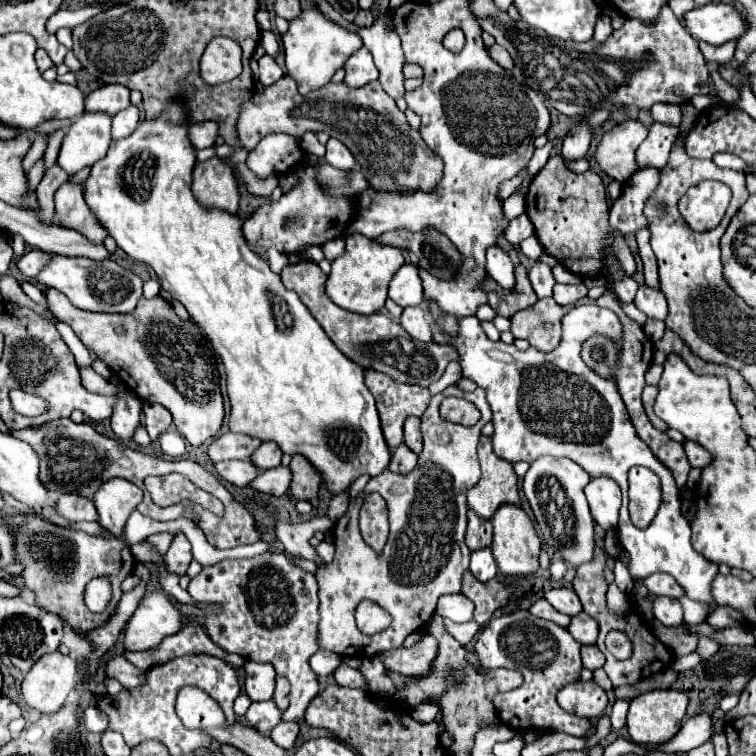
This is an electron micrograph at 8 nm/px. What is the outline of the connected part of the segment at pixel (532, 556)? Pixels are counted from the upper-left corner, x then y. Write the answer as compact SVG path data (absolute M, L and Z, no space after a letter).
M505 506L497 510L497 516L493 516L493 556L503 576L529 576L539 570L539 552L541 552L541 540L533 528L533 522L521 508Z

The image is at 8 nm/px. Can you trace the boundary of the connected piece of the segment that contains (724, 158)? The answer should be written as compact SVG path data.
M715 154L713 162L721 168L733 168L733 170L741 170L741 172L745 172L745 168L747 168L747 164L735 154Z

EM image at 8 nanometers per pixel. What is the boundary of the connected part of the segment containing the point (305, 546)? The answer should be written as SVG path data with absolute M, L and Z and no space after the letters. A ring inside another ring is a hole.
M311 518L307 522L289 524L289 522L277 522L277 538L283 542L287 552L297 554L305 560L315 562L317 566L323 566L323 560L319 558L317 550L309 544L309 538L321 530L329 532L333 528L333 522L329 518Z

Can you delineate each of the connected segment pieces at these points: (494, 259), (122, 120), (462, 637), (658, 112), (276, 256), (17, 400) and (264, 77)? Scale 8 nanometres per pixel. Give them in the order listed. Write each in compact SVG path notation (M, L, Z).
M499 246L487 248L487 272L501 284L503 288L513 288L515 276L513 276L513 262Z
M131 104L129 108L125 108L113 116L111 136L113 136L113 140L121 140L125 136L131 136L137 126L139 126L139 108Z
M444 618L444 625L448 633L451 634L463 646L469 644L480 629L480 625L474 620L459 624Z
M657 102L657 104L653 104L653 106L649 108L649 112L651 112L653 120L657 120L657 122L665 122L665 124L675 126L675 128L681 126L681 120L683 120L681 106L673 106L673 104L661 104L661 102Z
M269 248L269 250L267 250L267 256L269 256L269 266L271 266L271 270L275 270L277 274L281 272L281 268L285 268L285 266L289 264L287 256L281 254L281 252L275 250L275 248Z
M21 390L11 392L11 406L21 416L39 416L41 412L45 412L45 400Z
M265 54L263 58L259 58L259 76L257 78L263 86L277 82L281 76L283 76L283 70L277 66L277 62L271 56Z

